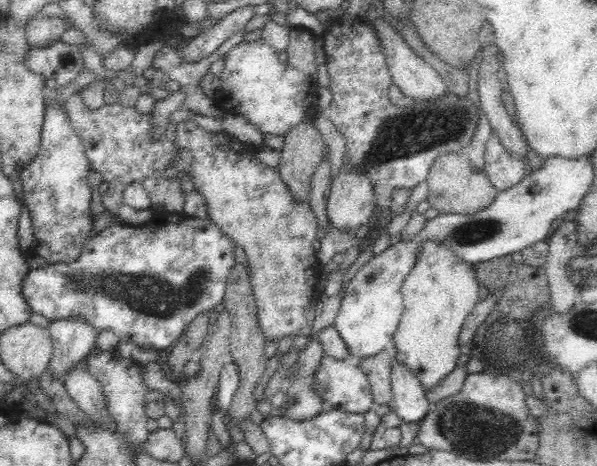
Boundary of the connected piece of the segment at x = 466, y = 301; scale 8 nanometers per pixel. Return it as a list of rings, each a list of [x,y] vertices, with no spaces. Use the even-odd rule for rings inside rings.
[[[426,241],[416,257],[414,269],[408,273],[401,285],[403,296],[402,316],[392,337],[390,349],[396,360],[415,374],[424,391],[436,389],[436,385],[446,379],[457,367],[460,354],[459,334],[472,309],[479,302],[479,281],[475,277],[474,267],[464,263],[447,245],[439,245],[435,241]]]

